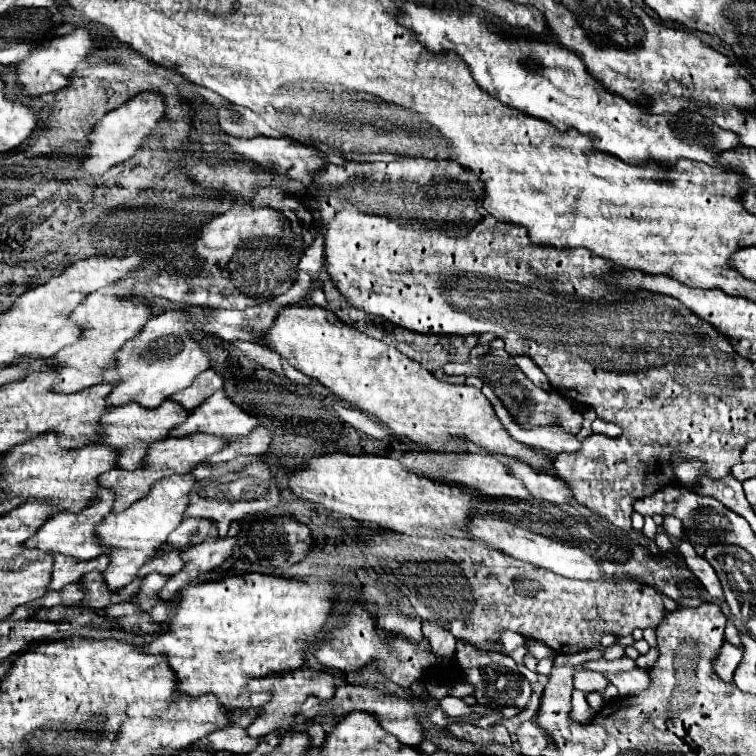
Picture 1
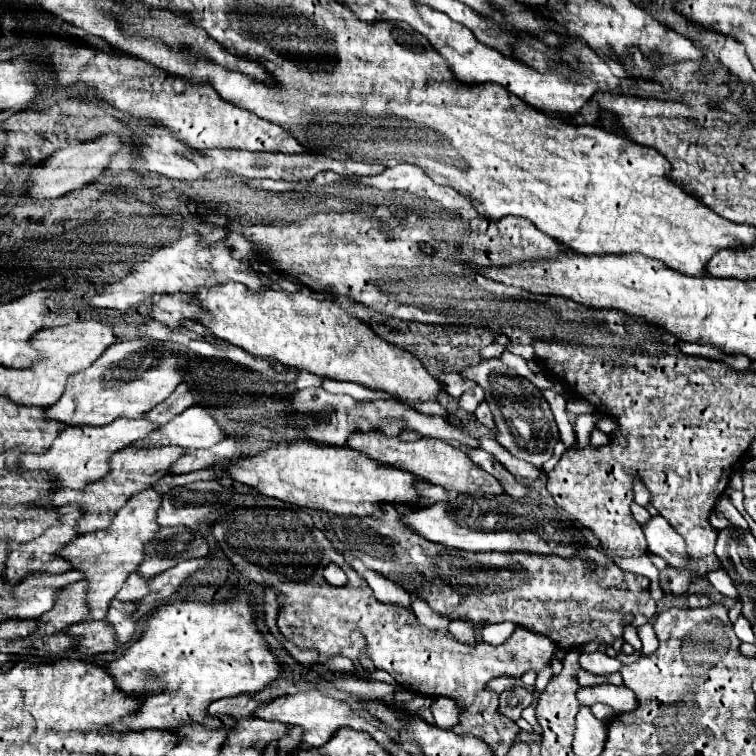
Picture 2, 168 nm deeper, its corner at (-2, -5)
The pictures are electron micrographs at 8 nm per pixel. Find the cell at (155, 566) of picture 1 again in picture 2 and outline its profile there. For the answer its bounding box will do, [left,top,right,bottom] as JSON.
[117,572,149,602]

